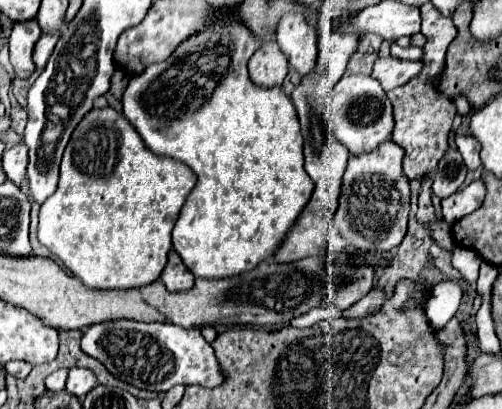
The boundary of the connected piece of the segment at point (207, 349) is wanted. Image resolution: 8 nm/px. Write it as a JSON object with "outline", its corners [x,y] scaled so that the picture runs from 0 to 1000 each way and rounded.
{"outline":[[[225,782],[181,792],[165,826],[161,856],[197,880],[233,929],[261,939],[281,954],[333,958],[353,939],[428,949],[448,934],[448,914],[424,866],[420,841],[408,836],[392,802],[369,807],[353,792],[325,787],[269,787],[269,782]]]}

